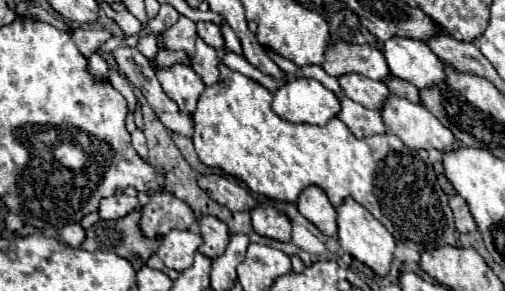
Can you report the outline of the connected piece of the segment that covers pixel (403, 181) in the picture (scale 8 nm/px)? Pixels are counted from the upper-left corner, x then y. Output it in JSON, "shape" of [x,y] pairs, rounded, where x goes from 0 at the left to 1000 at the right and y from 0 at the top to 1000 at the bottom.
{"shape":[[[436,223],[436,251],[440,278],[424,299],[408,299],[384,381],[384,505],[404,567],[440,581],[444,595],[483,622],[503,663],[527,670],[543,691],[586,698],[594,663],[610,636],[630,636],[661,711],[697,677],[717,711],[725,711],[776,801],[784,828],[796,828],[824,863],[851,863],[875,842],[911,842],[907,794],[899,780],[899,739],[887,718],[887,670],[871,649],[867,608],[844,519],[804,505],[776,457],[709,478],[665,402],[642,436],[610,423],[570,423],[539,381],[539,326],[515,285],[463,251],[444,223]]]}

